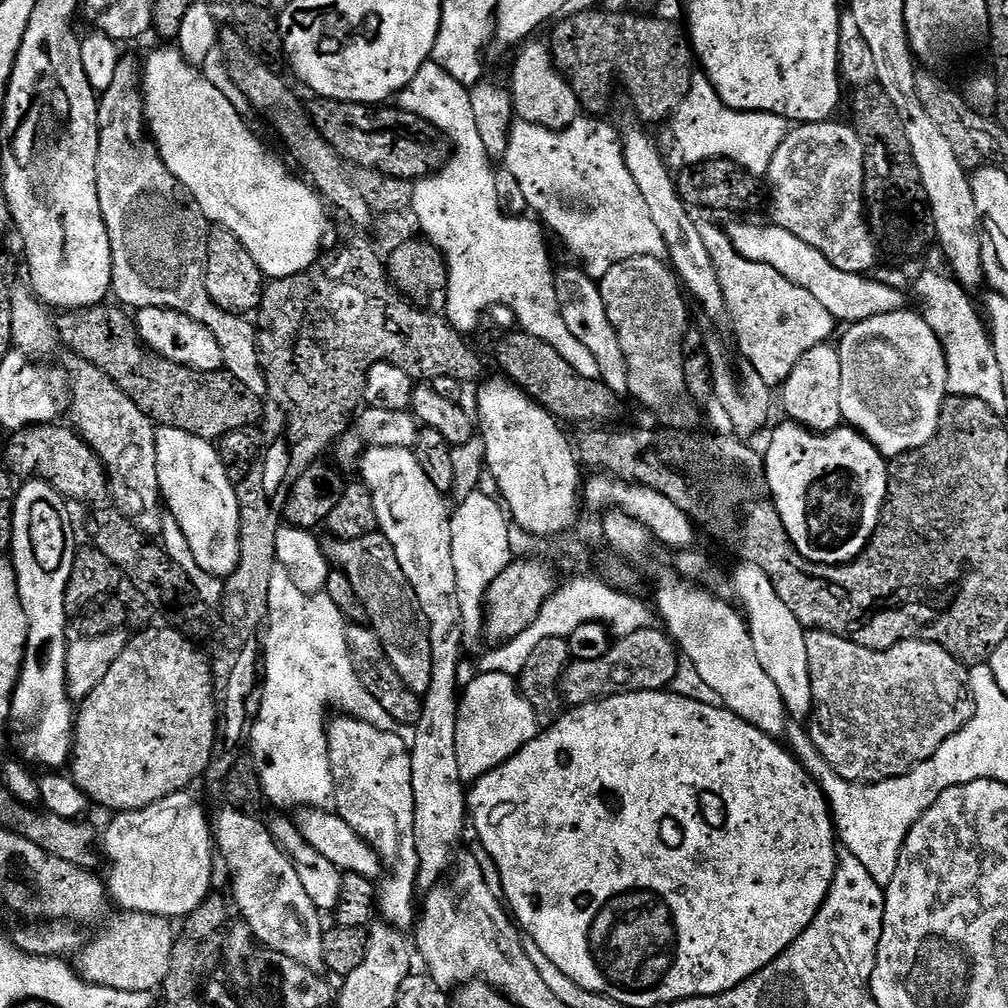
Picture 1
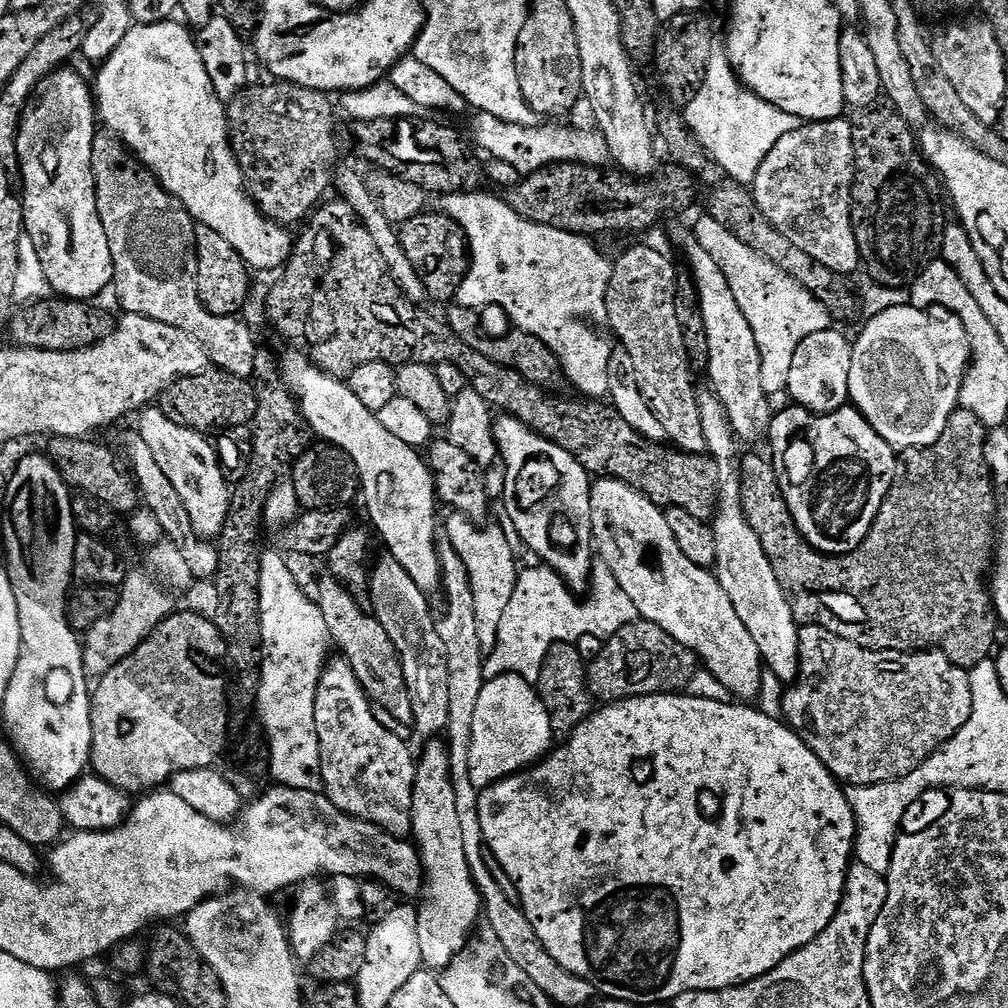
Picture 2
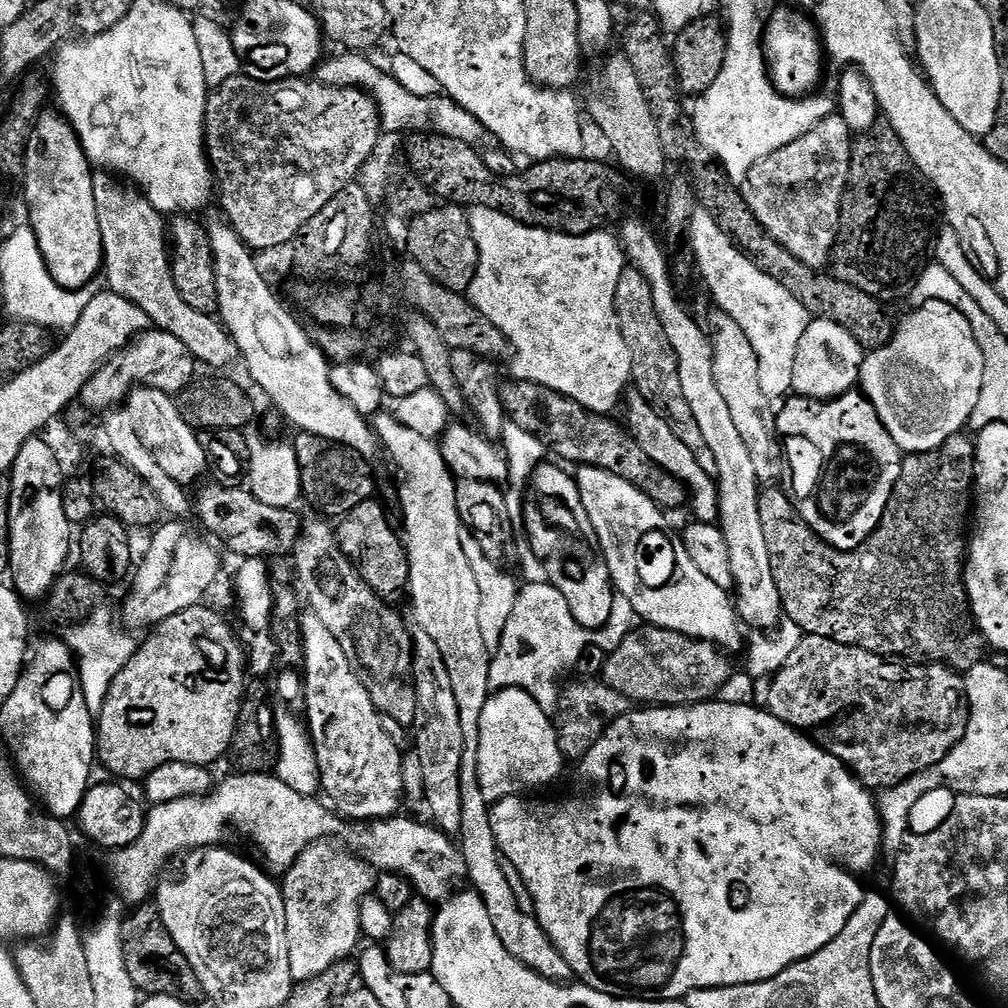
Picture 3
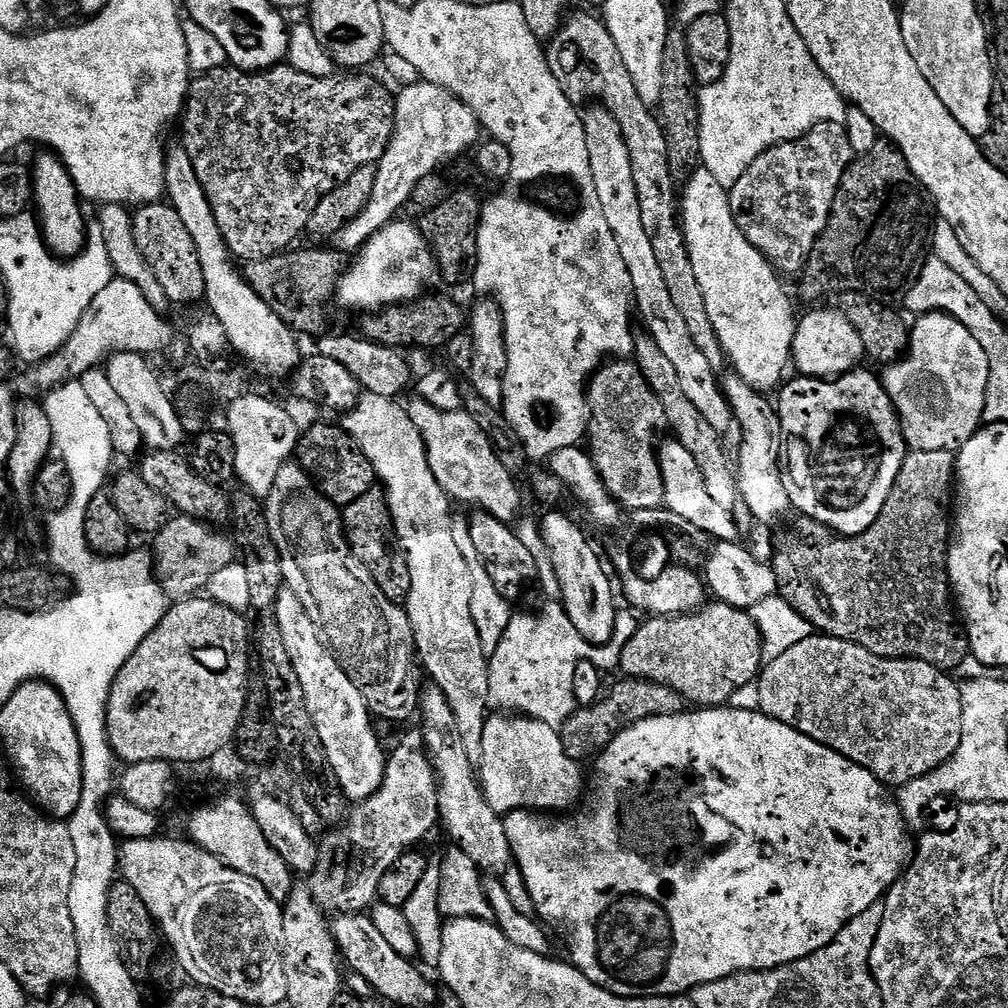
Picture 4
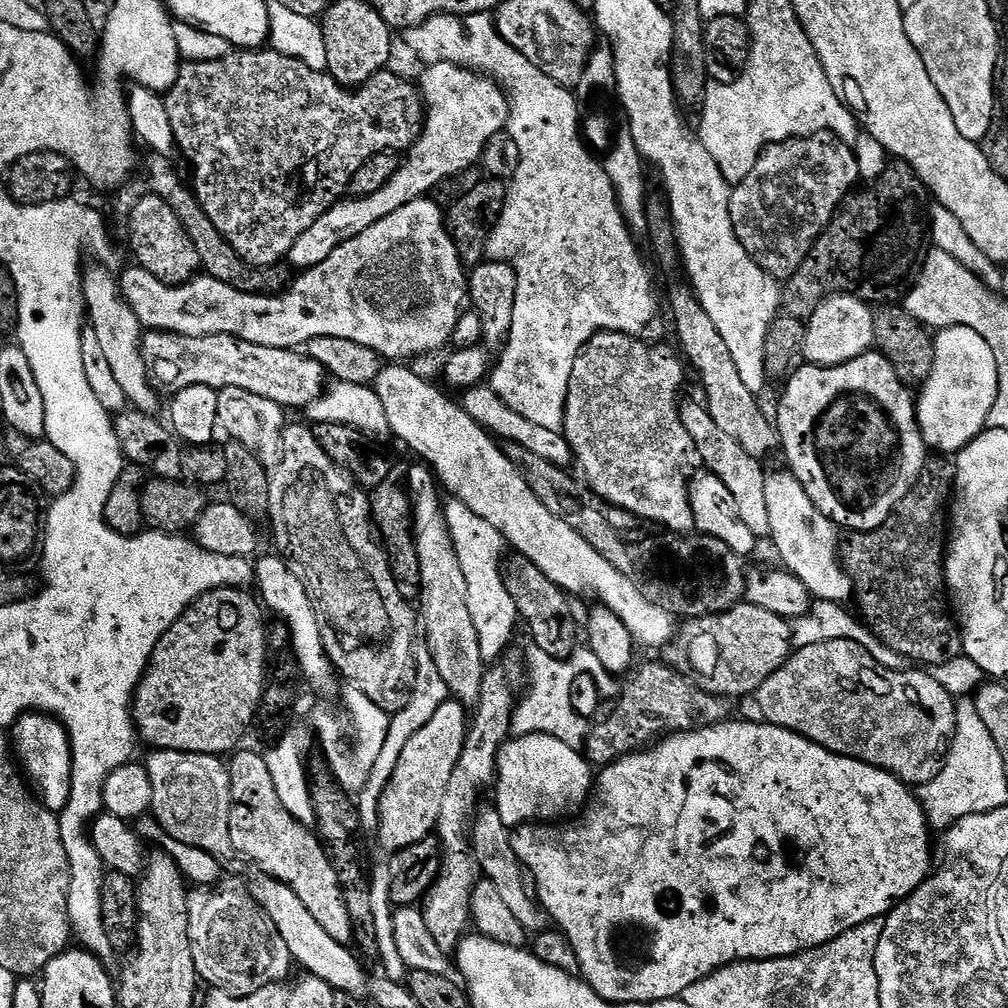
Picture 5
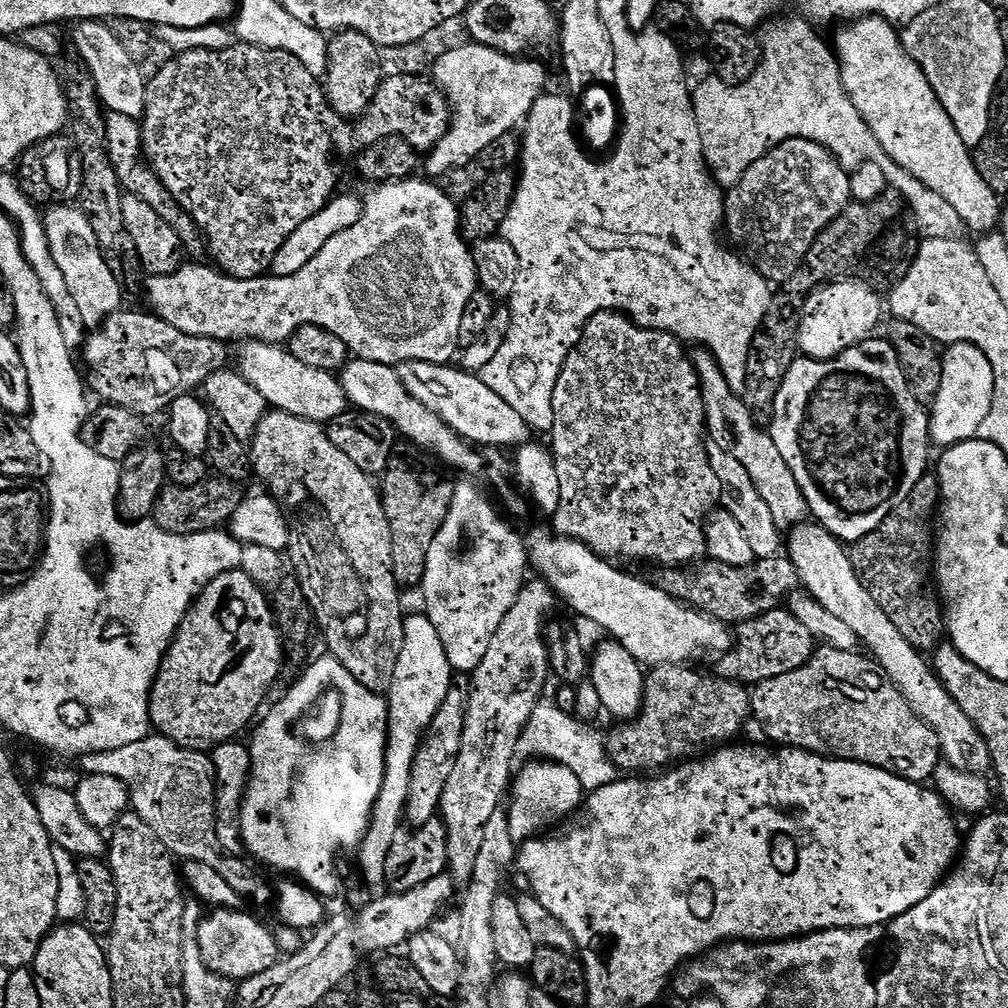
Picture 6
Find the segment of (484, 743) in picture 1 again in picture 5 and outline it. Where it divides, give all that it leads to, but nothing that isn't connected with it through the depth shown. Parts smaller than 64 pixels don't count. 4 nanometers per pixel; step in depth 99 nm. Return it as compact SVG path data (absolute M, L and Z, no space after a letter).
M542 733L509 738L496 759L494 810L510 830L533 822L556 822L571 817L587 801L593 787L593 765L577 749Z

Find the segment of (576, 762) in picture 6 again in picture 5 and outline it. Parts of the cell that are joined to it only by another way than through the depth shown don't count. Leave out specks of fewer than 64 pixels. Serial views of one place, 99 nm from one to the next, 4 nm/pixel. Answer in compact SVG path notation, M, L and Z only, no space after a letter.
M530 644L526 650L526 670L528 672L528 686L526 694L521 695L512 713L511 735L514 738L529 736L532 733L542 733L558 738L560 742L574 749L583 747L586 741L590 724L585 718L580 717L572 708L570 702L570 689L572 681L577 676L590 676L602 692L607 692L614 686L613 675L606 671L587 646L578 646L565 660L552 659L540 647Z

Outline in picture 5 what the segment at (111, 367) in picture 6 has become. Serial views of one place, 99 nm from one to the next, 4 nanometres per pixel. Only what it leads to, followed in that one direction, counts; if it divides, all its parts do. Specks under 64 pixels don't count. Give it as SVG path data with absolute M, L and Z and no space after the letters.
M149 331L140 341L140 355L149 377L157 385L162 384L166 388L172 388L173 393L181 392L186 386L210 386L217 390L237 388L269 399L282 409L300 408L302 410L326 387L326 373L323 366L314 362L308 355L291 348L272 349L270 346L255 345L237 336L183 336L173 332Z

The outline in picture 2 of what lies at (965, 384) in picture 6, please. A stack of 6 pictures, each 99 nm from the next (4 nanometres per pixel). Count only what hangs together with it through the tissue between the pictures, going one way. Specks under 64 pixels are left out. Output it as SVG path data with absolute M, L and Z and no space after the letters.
M908 302L896 304L893 308L882 309L881 312L861 330L860 337L855 337L852 345L852 357L850 358L848 395L851 403L868 419L870 426L874 426L874 430L892 449L907 450L910 448L925 448L934 442L938 442L938 438L942 438L942 434L946 430L950 418L957 412L960 402L960 384L964 381L964 374L970 367L971 358L972 351L970 350L970 342L966 338L966 330L958 317L951 314L933 314L931 311L923 308L913 308L911 303Z

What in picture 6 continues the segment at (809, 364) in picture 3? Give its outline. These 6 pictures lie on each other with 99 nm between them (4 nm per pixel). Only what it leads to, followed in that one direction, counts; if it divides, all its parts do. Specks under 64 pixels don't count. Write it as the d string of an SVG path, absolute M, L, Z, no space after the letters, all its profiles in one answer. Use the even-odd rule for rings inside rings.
M837 280L816 289L806 304L811 311L800 322L800 352L809 360L833 360L875 333L882 296L862 280ZM811 307L816 309L812 312Z

